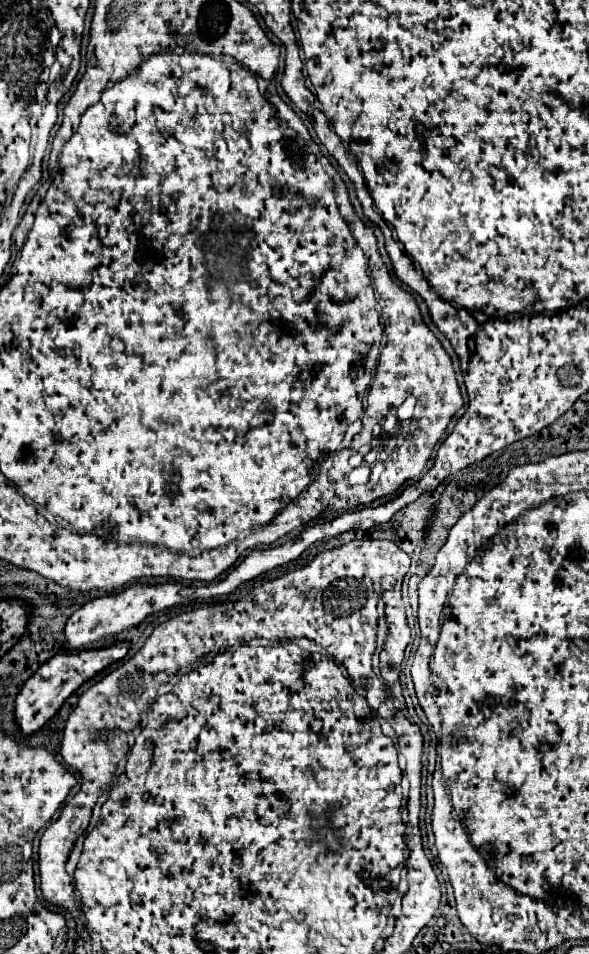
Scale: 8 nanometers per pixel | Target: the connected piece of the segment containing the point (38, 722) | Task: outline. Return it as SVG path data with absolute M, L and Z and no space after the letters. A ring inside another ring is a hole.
M117 643L107 649L91 649L91 651L81 651L75 655L55 655L47 663L43 663L37 669L37 673L25 681L25 685L21 687L21 691L15 699L15 723L17 723L19 731L23 733L23 737L31 737L33 733L41 731L41 727L53 715L57 715L57 711L65 703L65 699L75 689L79 689L85 681L89 681L93 675L103 671L113 661L125 657L127 651L129 651L129 643Z

